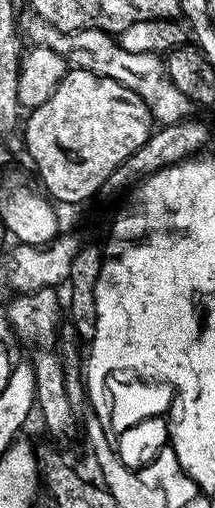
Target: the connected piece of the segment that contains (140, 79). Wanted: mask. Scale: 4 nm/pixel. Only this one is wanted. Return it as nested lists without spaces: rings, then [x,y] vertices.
[[[40,20],[32,21],[26,26],[24,23],[23,26],[24,33],[25,30],[29,33],[30,43],[59,52],[59,56],[63,56],[70,67],[89,70],[93,74],[110,78],[131,88],[131,92],[135,92],[135,96],[139,96],[147,104],[147,108],[153,114],[154,123],[170,126],[190,117],[190,100],[187,96],[183,96],[183,92],[179,92],[179,88],[175,88],[162,55],[127,52],[127,48],[123,48],[112,33],[104,30],[67,32]]]

